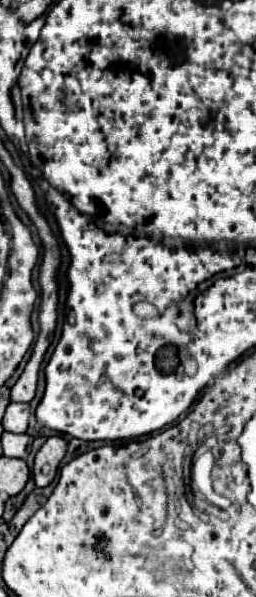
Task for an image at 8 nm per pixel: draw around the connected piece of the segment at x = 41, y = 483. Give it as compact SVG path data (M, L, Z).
M55 435L43 443L43 447L35 455L35 465L33 465L37 487L47 487L55 479L59 463L65 457L65 451L67 451L67 441L63 437Z

